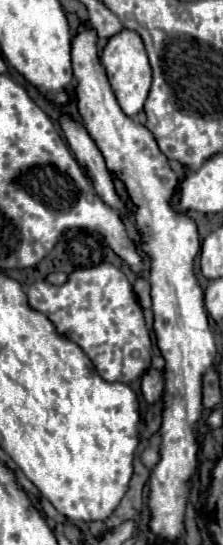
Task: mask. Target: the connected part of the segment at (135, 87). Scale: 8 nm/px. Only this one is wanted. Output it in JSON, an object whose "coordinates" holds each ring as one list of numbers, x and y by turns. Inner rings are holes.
{"coordinates":[[123,30,121,34,109,38,109,42,103,50,103,56,101,56,101,64,105,68,107,80,113,88,113,94,115,94,121,110,131,118,137,116,143,110,143,104,145,104,145,100,149,96,149,88,151,88,151,66,149,66,147,52,145,52,145,46,143,46,139,34,131,32,131,30]]}

